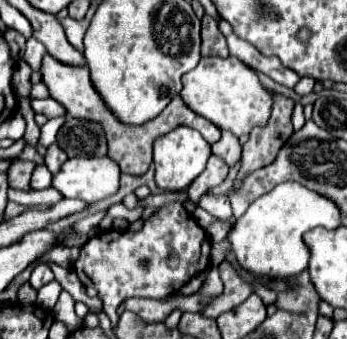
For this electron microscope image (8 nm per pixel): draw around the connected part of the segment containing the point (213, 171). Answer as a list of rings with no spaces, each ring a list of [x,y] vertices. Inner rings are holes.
[[[211,155],[209,157],[209,163],[205,167],[205,171],[191,183],[191,187],[187,187],[187,195],[191,201],[199,201],[199,197],[211,189],[211,187],[217,187],[223,183],[223,179],[227,177],[229,169],[227,169],[227,163],[223,163],[223,159],[219,159],[217,155]]]

